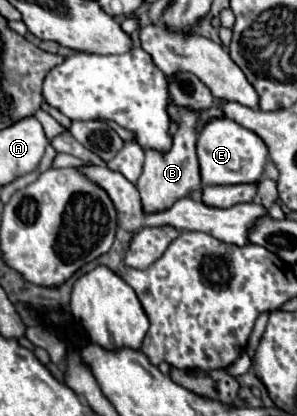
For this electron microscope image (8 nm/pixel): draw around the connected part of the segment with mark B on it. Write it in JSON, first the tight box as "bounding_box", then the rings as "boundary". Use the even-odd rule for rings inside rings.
{"bounding_box":[136,100,202,212],"boundary":[[[168,100],[168,112],[170,120],[176,122],[178,130],[172,138],[170,152],[154,152],[154,148],[146,150],[146,162],[144,170],[136,182],[142,204],[146,212],[160,212],[170,208],[178,198],[190,196],[200,200],[202,198],[202,180],[198,170],[198,158],[196,158],[196,122],[202,118],[202,112],[190,112],[190,108],[178,108],[172,100]]]}

